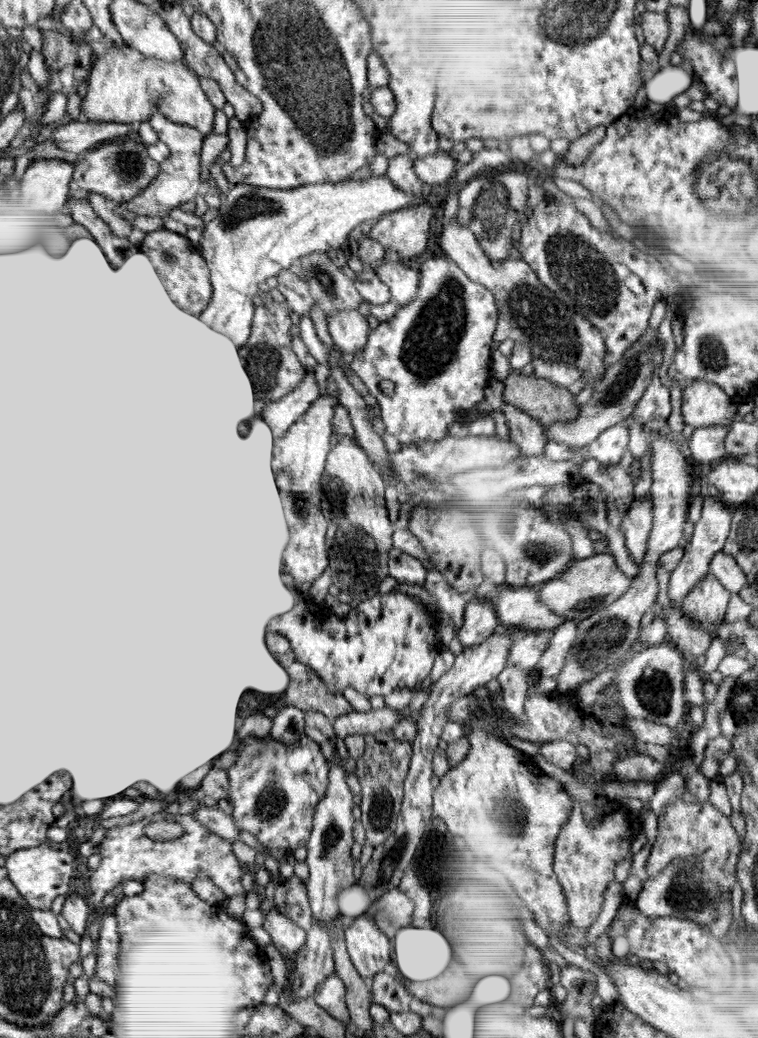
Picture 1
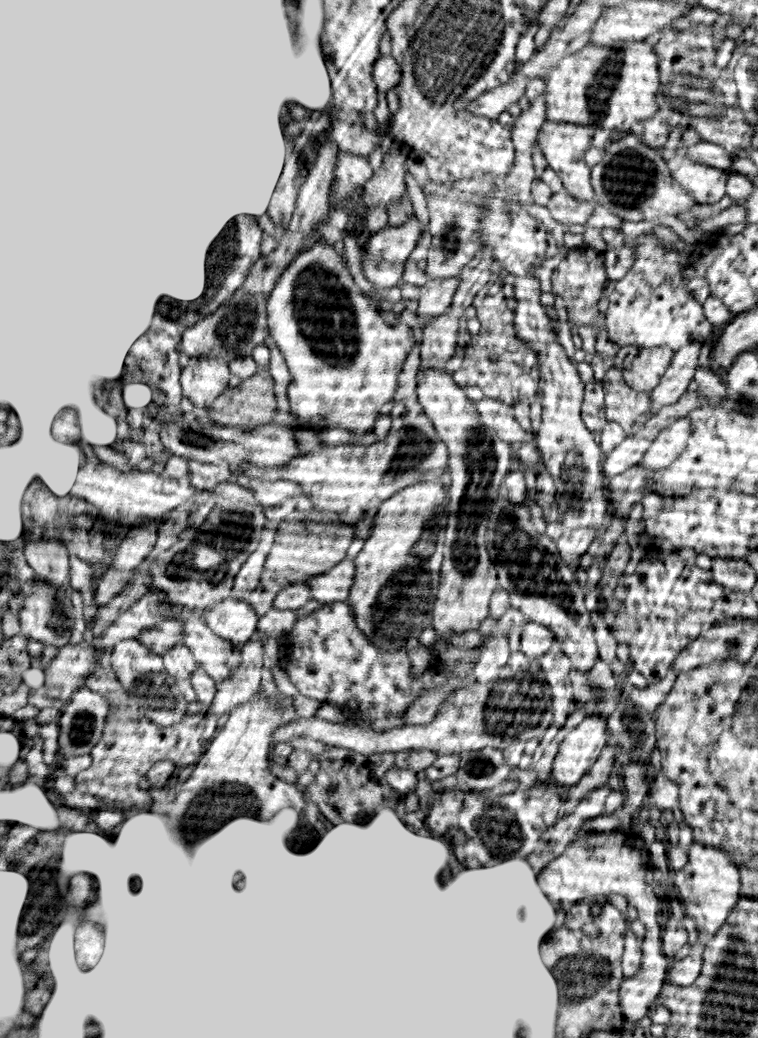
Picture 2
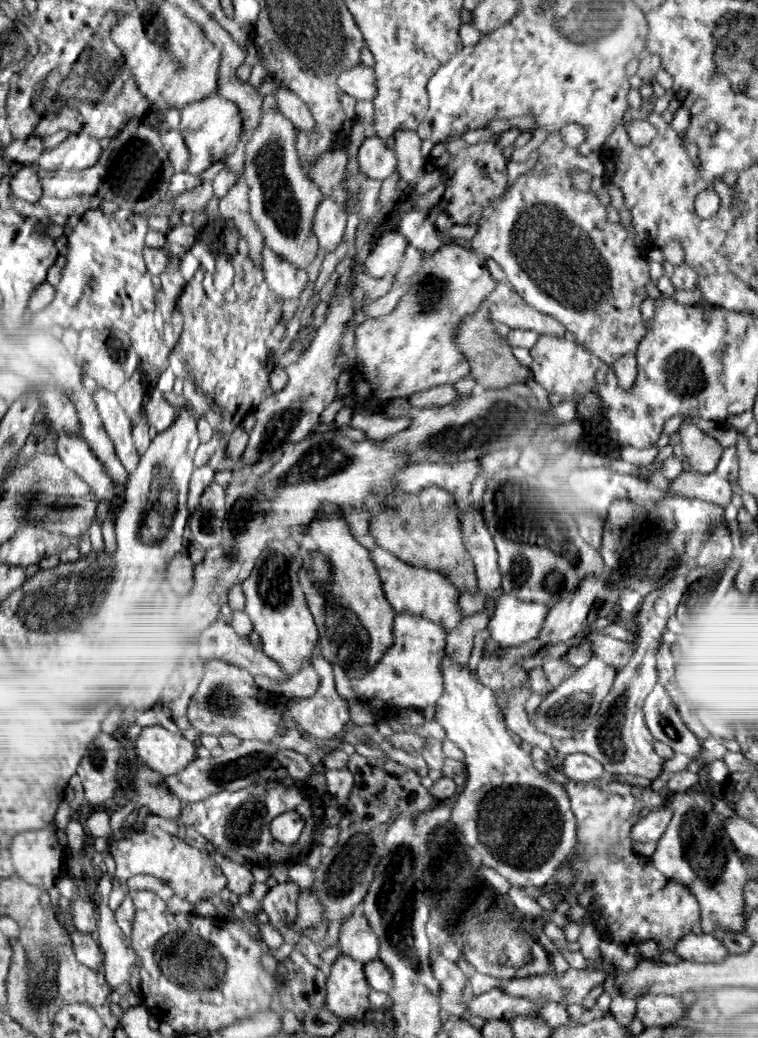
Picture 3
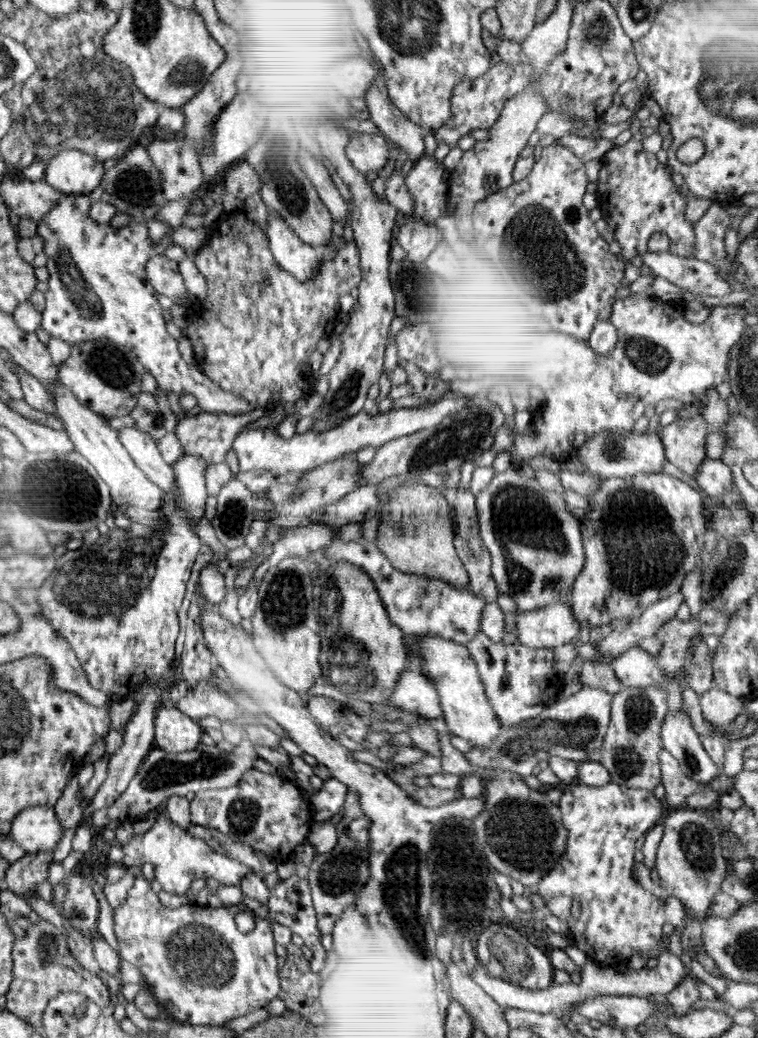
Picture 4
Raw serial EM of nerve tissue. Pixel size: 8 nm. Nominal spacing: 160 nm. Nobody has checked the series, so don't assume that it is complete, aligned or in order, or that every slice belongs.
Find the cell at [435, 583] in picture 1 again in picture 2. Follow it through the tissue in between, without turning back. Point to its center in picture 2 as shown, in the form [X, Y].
[243, 682]

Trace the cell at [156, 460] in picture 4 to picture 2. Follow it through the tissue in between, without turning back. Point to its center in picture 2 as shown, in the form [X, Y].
[683, 363]

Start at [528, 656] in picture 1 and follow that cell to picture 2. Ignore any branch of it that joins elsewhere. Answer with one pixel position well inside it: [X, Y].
[178, 662]

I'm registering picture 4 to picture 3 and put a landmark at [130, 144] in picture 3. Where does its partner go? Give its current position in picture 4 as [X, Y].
[125, 158]

